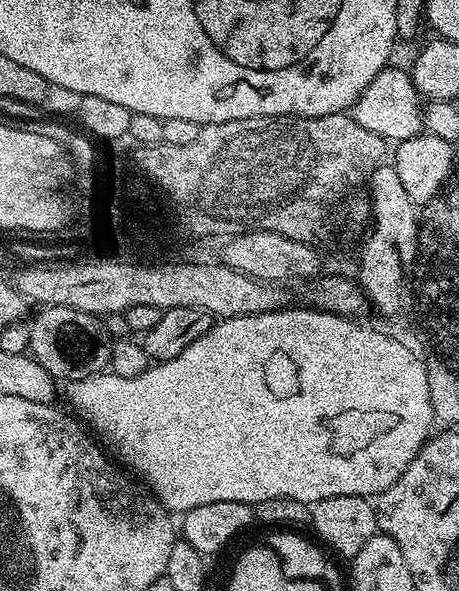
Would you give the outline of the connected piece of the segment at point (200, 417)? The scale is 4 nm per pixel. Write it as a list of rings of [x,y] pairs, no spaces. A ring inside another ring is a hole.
[[[283,306],[277,312],[219,319],[208,330],[208,334],[204,334],[204,338],[196,338],[188,350],[176,354],[176,358],[151,363],[150,367],[135,376],[117,376],[115,372],[103,370],[83,380],[69,381],[70,404],[75,408],[73,411],[83,421],[87,420],[85,423],[97,433],[100,440],[102,435],[101,443],[135,477],[147,476],[150,479],[149,491],[171,514],[185,514],[208,502],[244,502],[253,506],[268,498],[296,498],[312,506],[318,500],[333,496],[377,497],[379,492],[388,490],[388,486],[392,486],[392,482],[396,482],[404,470],[408,470],[412,458],[416,458],[416,454],[430,439],[430,427],[436,424],[423,357],[408,350],[408,346],[402,344],[397,335],[389,336],[386,332],[365,328],[362,322],[354,318],[319,312],[317,308],[309,306],[301,307]]]

